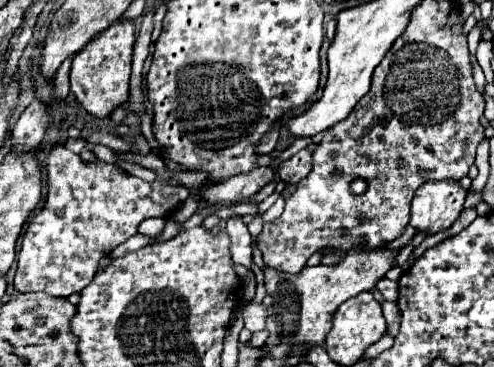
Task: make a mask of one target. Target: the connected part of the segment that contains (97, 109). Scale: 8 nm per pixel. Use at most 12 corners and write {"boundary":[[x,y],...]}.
{"boundary":[[132,21],[98,33],[70,71],[80,105],[106,119],[128,101]]}

